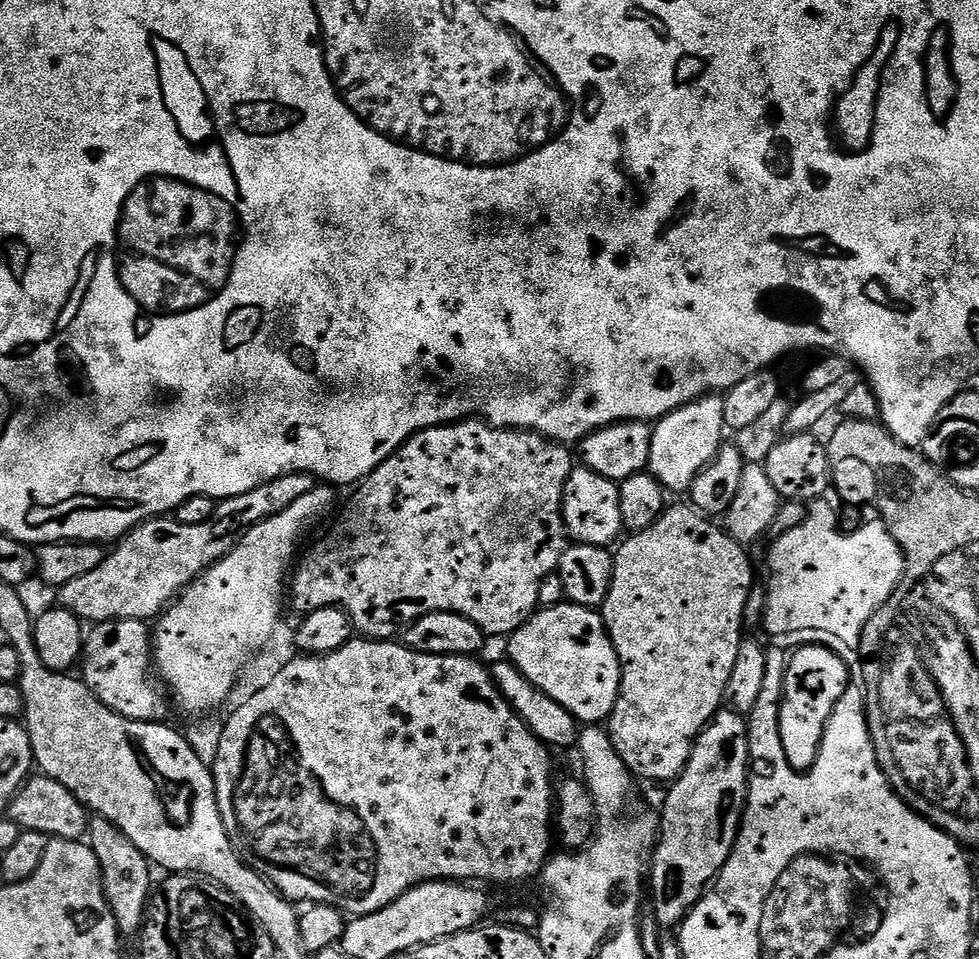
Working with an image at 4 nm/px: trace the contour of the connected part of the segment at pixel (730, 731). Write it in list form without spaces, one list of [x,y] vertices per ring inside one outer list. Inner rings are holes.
[[[721,710],[713,716],[708,727],[701,732],[692,748],[688,764],[676,777],[668,797],[664,800],[664,816],[660,820],[658,843],[652,853],[650,865],[650,894],[654,896],[654,915],[661,929],[679,929],[684,919],[692,913],[693,906],[704,897],[710,885],[726,866],[740,835],[744,810],[748,803],[748,782],[750,779],[750,742],[748,741],[749,721],[739,712]]]

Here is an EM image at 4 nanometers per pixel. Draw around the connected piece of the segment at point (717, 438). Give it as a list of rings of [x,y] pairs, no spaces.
[[[709,394],[701,396],[699,400],[692,400],[686,406],[655,421],[647,471],[669,493],[687,493],[700,471],[720,453],[725,443],[724,435],[723,399],[719,395]]]

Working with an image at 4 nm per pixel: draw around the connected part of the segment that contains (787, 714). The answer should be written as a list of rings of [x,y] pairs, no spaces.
[[[800,648],[792,656],[788,664],[788,673],[784,676],[784,701],[779,701],[780,713],[780,737],[786,750],[786,758],[790,766],[798,772],[806,772],[816,761],[816,755],[820,752],[820,744],[824,740],[824,731],[828,729],[828,720],[834,714],[842,694],[848,689],[850,677],[844,669],[844,664],[836,660],[832,652],[824,648]]]

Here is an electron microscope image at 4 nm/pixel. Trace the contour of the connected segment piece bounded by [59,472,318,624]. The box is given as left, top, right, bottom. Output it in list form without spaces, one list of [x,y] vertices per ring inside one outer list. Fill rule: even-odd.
[[[295,472],[274,478],[241,496],[221,499],[218,518],[205,524],[190,526],[175,518],[146,520],[119,541],[116,547],[120,548],[105,555],[98,570],[90,570],[90,574],[62,585],[59,603],[96,624],[111,620],[151,621],[151,616],[159,617],[184,589],[191,588],[213,564],[228,556],[258,522],[282,514],[286,506],[294,506],[302,494],[310,494],[317,487],[318,481],[311,472]]]

